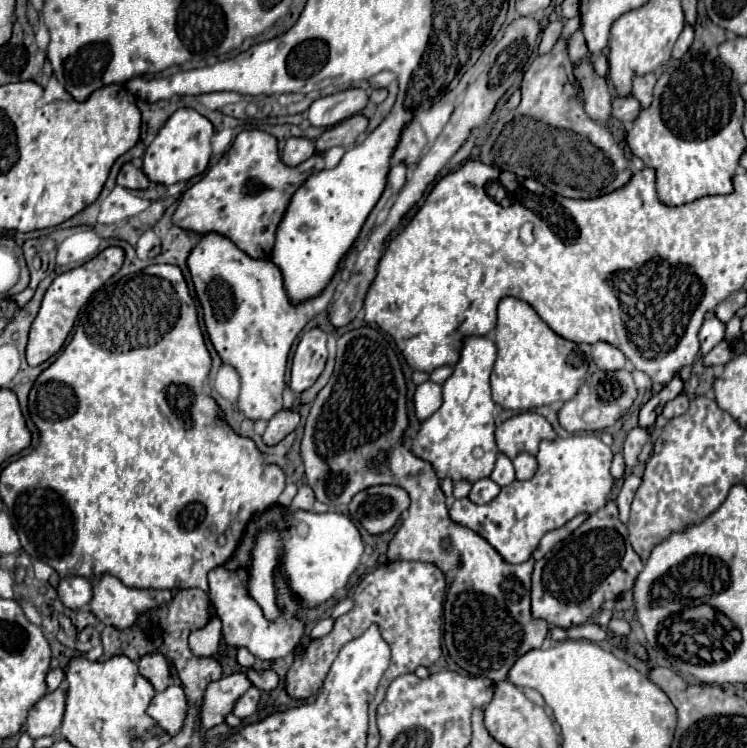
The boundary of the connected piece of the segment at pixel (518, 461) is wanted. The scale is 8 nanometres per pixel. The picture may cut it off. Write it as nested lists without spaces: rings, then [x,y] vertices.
[[[528,452],[524,454],[518,454],[514,460],[512,460],[514,468],[516,468],[516,480],[530,480],[538,468],[536,464],[536,458]]]

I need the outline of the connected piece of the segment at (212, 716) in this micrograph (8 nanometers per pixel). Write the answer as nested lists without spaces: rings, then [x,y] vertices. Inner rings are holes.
[[[236,672],[230,676],[224,676],[216,682],[208,684],[208,690],[204,694],[202,704],[202,726],[204,730],[222,724],[224,718],[232,712],[236,700],[252,686],[248,676],[244,672]]]

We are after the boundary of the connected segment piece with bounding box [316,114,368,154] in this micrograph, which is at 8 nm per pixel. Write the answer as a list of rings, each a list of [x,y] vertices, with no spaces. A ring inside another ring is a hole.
[[[356,114],[328,130],[324,130],[324,134],[316,140],[316,152],[324,154],[326,150],[334,148],[334,146],[346,146],[352,144],[368,126],[368,120],[362,114]]]

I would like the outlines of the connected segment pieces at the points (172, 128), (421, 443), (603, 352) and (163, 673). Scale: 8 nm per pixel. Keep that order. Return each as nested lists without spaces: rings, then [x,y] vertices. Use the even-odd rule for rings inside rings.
[[[180,108],[176,110],[168,122],[162,126],[154,142],[146,148],[144,152],[144,174],[156,182],[156,184],[176,184],[176,182],[186,182],[198,174],[202,174],[208,166],[210,160],[210,142],[214,136],[214,128],[208,118],[198,114],[192,108]]]
[[[470,336],[464,340],[464,348],[452,376],[444,382],[442,406],[422,422],[418,434],[412,440],[410,452],[432,464],[438,480],[450,478],[454,482],[476,482],[490,476],[498,456],[494,440],[494,410],[496,404],[490,396],[490,374],[496,360],[496,346],[486,336]]]
[[[598,342],[592,346],[592,358],[594,358],[594,364],[600,368],[600,370],[606,370],[606,372],[616,372],[616,370],[622,370],[624,364],[626,364],[626,356],[614,348],[614,346],[608,346],[608,342]]]
[[[144,654],[138,660],[138,670],[144,678],[150,680],[150,684],[154,686],[156,692],[162,692],[162,690],[168,688],[170,666],[168,666],[168,660],[162,654]]]

